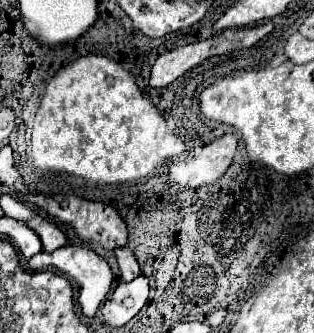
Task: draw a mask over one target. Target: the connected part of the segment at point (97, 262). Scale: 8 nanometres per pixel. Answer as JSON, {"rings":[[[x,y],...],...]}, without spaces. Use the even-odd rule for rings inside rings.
{"rings":[[[64,245],[52,253],[46,253],[46,251],[40,251],[38,255],[34,255],[30,261],[28,261],[28,267],[32,271],[44,271],[44,269],[58,269],[60,273],[66,273],[70,275],[72,279],[76,279],[78,287],[80,287],[80,307],[82,307],[82,313],[86,317],[94,317],[98,305],[102,303],[102,299],[106,297],[110,285],[112,285],[112,269],[110,265],[96,253],[92,251],[90,247],[84,247],[84,245]]]}

